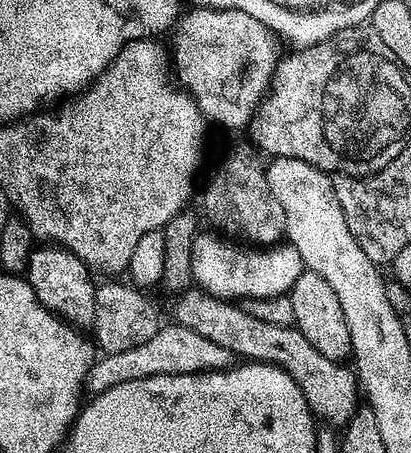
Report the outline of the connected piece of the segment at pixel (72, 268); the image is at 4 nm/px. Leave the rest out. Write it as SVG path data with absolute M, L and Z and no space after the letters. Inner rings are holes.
M38 245L30 252L24 278L30 288L36 293L40 305L54 312L57 318L62 319L72 327L79 329L93 328L96 317L96 283L92 278L90 268L80 261L68 249L53 245Z

